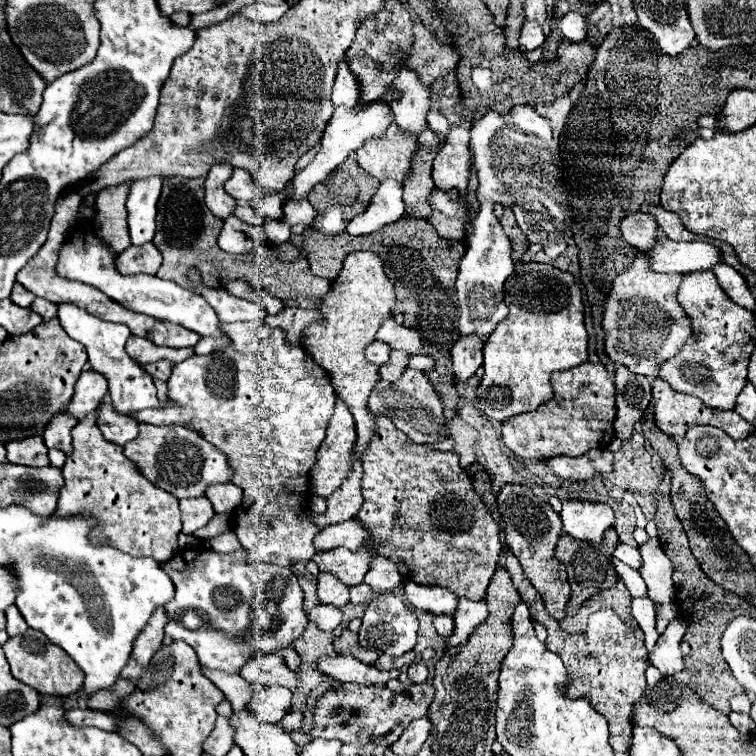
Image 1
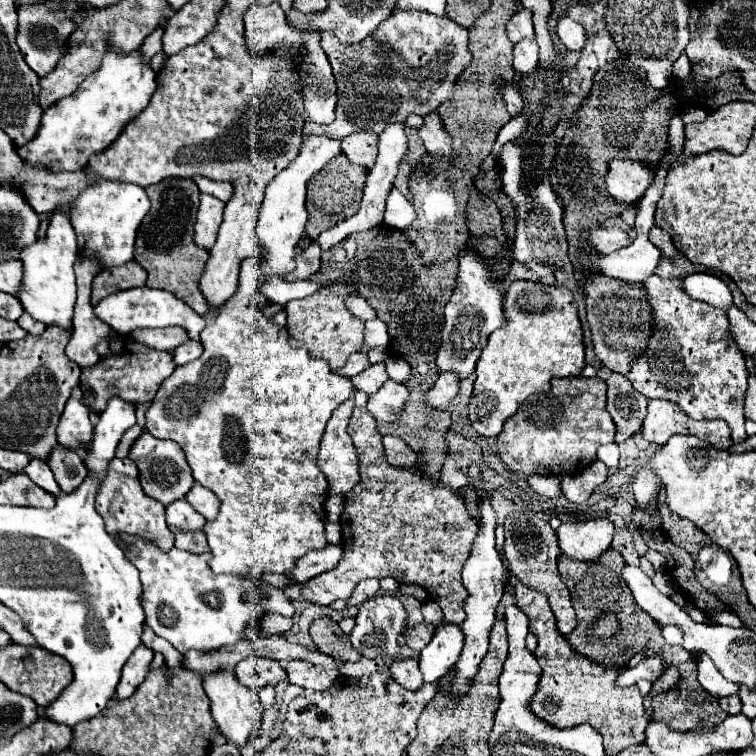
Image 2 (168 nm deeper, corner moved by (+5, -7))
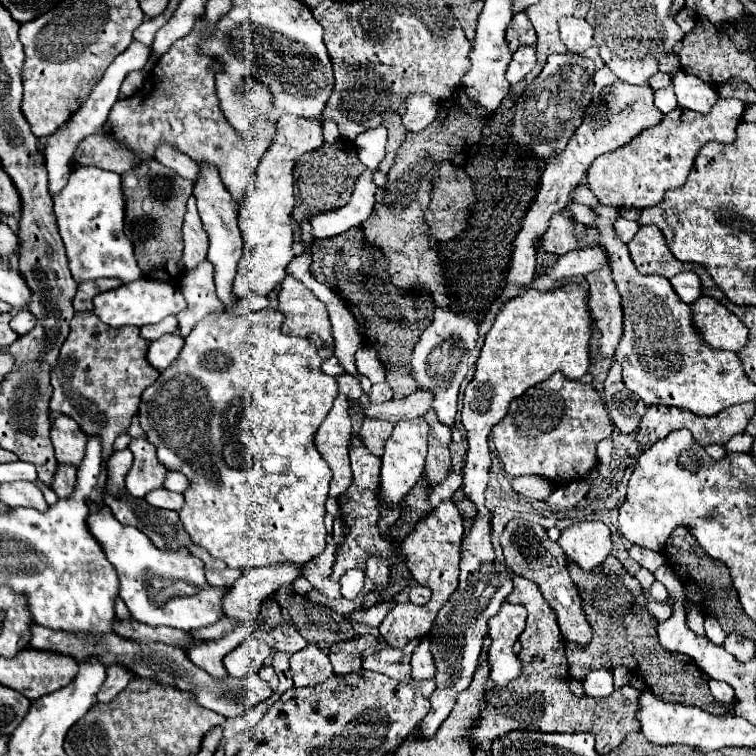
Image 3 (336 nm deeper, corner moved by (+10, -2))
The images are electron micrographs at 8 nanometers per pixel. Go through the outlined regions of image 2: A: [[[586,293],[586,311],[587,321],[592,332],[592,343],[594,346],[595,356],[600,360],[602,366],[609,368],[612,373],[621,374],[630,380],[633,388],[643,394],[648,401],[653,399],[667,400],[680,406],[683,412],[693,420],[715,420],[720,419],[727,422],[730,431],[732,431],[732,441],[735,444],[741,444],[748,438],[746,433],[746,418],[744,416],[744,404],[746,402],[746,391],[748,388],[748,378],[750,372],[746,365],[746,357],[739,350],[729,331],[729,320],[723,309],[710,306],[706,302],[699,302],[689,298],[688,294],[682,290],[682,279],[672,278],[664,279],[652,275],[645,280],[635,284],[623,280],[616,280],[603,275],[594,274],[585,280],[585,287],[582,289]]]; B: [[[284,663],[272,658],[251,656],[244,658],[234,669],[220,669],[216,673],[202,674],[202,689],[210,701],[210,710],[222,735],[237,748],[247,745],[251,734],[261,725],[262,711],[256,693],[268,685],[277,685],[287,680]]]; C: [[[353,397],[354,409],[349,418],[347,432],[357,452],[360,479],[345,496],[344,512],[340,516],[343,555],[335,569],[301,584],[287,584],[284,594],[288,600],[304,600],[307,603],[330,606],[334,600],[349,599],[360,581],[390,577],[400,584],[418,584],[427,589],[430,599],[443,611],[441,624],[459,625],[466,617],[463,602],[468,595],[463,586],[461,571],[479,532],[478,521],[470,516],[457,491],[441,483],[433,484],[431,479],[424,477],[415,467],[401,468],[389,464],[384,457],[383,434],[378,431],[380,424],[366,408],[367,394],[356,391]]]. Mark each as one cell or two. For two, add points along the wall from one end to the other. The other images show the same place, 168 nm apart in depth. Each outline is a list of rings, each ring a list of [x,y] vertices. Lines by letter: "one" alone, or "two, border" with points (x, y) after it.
A: two, border (639, 283), (653, 314), (652, 330), (644, 350), (629, 365), (626, 376)
B: two, border (234, 669), (234, 675), (248, 689), (255, 693)
C: one

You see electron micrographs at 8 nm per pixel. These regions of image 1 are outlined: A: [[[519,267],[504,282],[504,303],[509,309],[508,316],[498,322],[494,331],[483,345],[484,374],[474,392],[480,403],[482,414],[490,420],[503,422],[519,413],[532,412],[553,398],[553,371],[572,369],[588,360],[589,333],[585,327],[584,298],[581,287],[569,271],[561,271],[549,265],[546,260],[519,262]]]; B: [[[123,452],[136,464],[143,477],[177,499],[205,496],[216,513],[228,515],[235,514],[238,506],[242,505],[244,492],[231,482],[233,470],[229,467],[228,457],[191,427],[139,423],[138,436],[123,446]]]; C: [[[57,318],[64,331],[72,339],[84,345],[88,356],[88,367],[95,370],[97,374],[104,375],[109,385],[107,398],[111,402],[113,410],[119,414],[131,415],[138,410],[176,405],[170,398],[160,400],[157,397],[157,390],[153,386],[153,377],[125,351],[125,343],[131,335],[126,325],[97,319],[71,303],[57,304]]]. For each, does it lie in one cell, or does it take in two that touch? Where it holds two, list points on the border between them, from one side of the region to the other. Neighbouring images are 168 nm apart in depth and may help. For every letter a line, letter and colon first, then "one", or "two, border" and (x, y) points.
A: one
B: two, border (230, 482), (213, 483), (204, 492), (205, 495)
C: one

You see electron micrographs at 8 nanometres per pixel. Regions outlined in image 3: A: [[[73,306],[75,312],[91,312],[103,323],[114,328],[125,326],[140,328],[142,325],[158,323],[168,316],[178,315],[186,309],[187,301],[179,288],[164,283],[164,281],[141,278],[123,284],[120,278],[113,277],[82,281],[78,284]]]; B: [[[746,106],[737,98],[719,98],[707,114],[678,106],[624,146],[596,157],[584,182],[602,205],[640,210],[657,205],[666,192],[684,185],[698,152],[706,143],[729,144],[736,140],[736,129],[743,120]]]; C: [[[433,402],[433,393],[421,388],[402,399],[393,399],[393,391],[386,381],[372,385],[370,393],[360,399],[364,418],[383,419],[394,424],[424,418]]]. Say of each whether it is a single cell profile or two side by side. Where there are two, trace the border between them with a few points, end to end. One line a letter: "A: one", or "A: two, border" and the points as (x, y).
A: two, border (123, 284), (116, 288), (99, 292), (92, 299), (91, 311)
B: one
C: two, border (364, 398), (371, 403), (384, 402), (392, 398)

